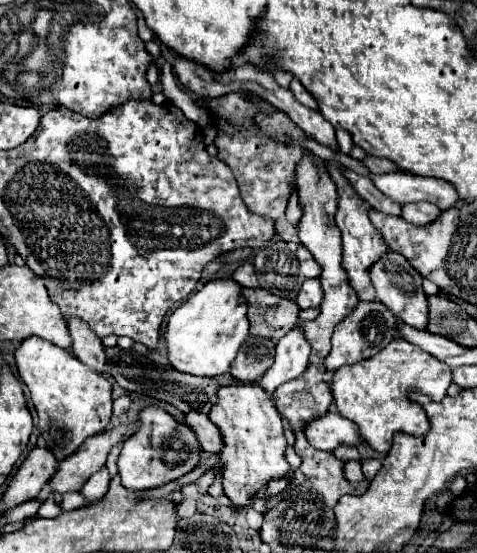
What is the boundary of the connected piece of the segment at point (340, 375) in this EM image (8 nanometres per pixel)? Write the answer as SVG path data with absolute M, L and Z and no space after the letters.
M395 338L373 358L365 358L357 364L335 370L331 392L337 410L359 426L361 436L373 450L385 454L391 448L395 432L403 430L407 434L419 436L429 430L429 422L421 404L411 402L409 394L421 392L433 400L441 400L445 398L451 383L452 369L447 364L439 362L429 352L423 352L419 346L409 344L405 338Z

